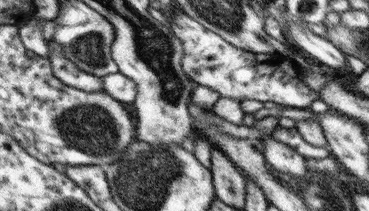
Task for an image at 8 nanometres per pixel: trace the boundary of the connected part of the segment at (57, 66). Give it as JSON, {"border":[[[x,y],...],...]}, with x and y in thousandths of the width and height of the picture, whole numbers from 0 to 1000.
{"border":[[[138,190],[130,199],[136,218],[136,299],[141,313],[141,346],[182,408],[201,412],[211,427],[247,436],[276,436],[279,384],[276,365],[255,351],[236,351],[225,341],[192,284],[171,265],[165,213],[157,199]]]}

